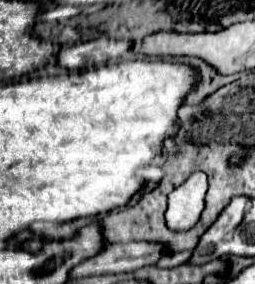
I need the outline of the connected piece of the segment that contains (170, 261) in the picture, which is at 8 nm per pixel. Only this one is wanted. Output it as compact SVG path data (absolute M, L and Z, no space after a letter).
M184 251L176 254L167 253L157 262L156 265L159 268L174 268L187 262L190 256L192 256L192 251Z

